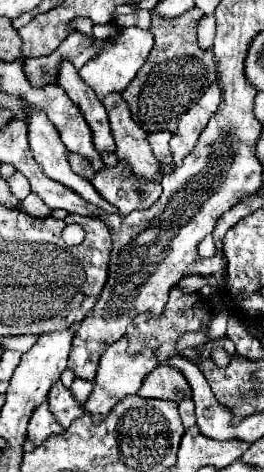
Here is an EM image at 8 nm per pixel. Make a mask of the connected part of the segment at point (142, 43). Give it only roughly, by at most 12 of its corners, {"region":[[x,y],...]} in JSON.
{"region":[[124,28],[80,75],[102,101],[120,93],[148,58],[149,30]]}

